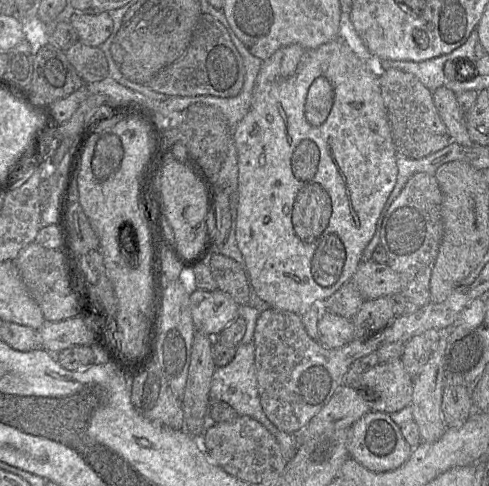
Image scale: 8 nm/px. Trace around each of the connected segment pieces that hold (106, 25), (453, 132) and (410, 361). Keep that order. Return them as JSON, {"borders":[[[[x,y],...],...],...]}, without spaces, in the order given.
{"borders":[[[[71,10],[69,23],[75,29],[79,42],[90,47],[99,47],[113,31],[113,21],[108,12],[88,15]]],[[[442,86],[432,92],[432,98],[450,140],[463,146],[473,145],[466,128],[465,114],[457,104],[456,94]]],[[[427,330],[410,338],[404,346],[401,362],[404,369],[412,377],[427,363],[437,342],[441,338],[438,330]]]]}

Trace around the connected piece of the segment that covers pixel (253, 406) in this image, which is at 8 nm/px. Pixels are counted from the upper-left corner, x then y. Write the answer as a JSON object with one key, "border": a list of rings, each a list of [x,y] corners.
{"border":[[[253,342],[239,343],[233,360],[226,366],[216,368],[211,382],[210,400],[223,401],[229,404],[239,415],[249,416],[260,422],[276,438],[287,462],[295,456],[298,449],[297,436],[277,428],[261,406]]]}

